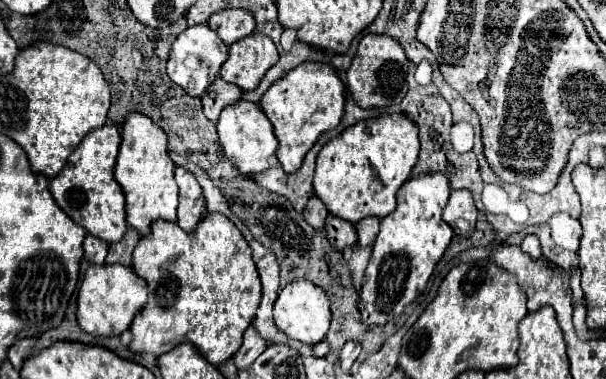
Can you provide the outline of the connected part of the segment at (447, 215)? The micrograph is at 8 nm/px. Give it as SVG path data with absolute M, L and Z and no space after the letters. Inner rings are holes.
M467 189L451 191L451 199L443 211L443 221L451 225L455 235L471 235L477 223L477 207Z

